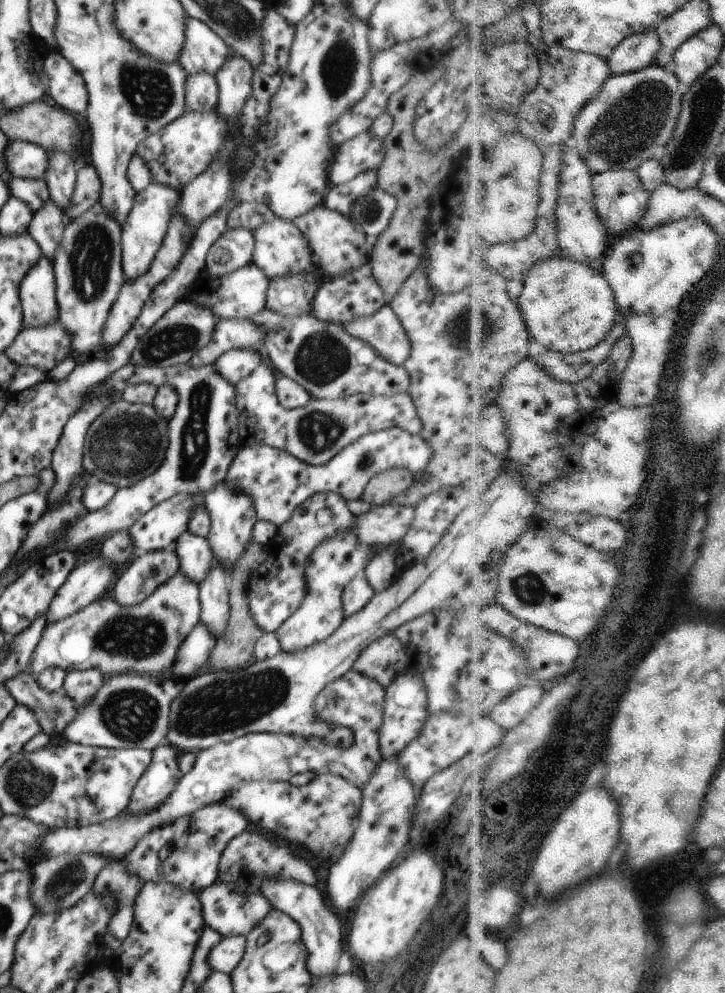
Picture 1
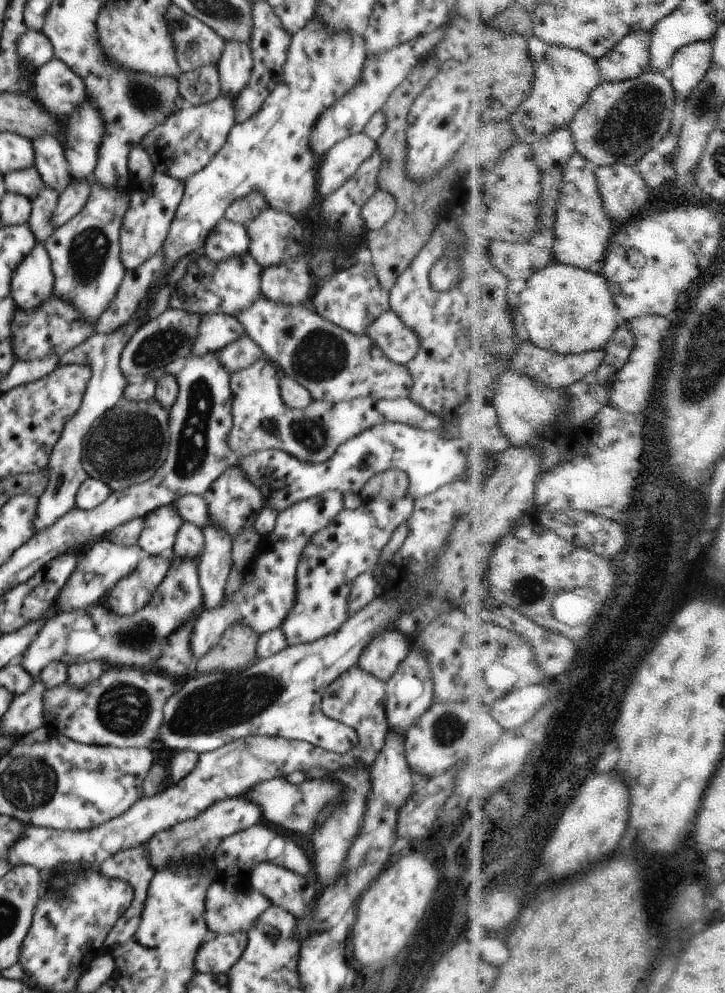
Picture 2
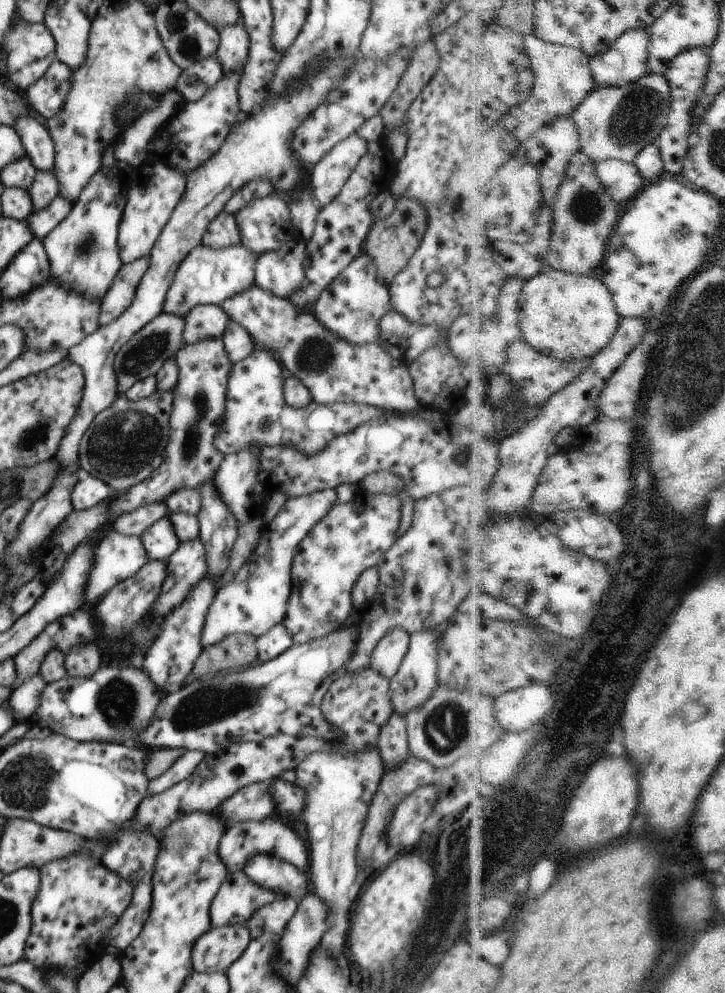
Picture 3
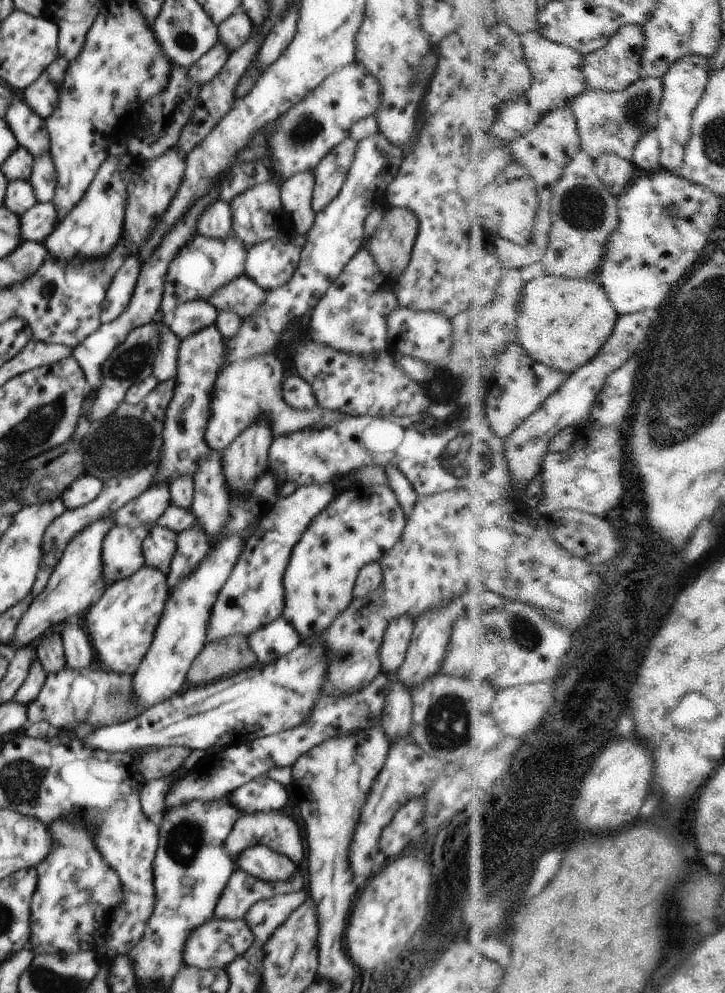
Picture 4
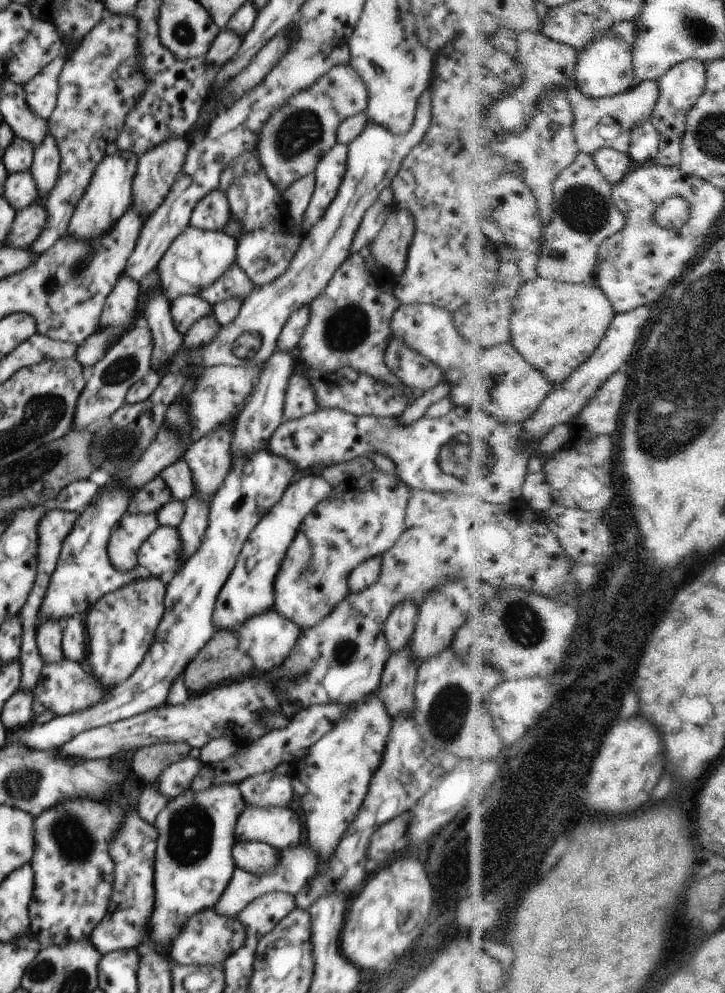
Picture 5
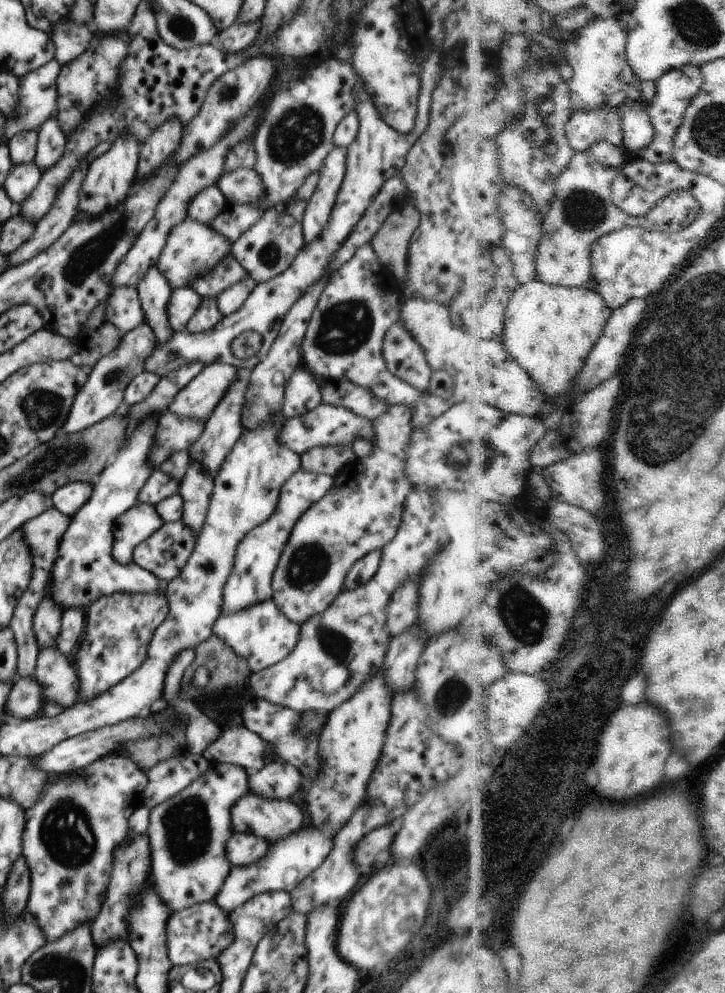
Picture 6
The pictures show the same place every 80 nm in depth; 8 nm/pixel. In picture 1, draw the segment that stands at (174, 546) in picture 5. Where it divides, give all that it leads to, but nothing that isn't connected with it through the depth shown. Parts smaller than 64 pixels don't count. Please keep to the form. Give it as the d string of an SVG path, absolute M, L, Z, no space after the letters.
M176 494L174 498L170 498L161 504L158 504L154 509L151 509L129 529L132 542L140 550L146 552L156 552L158 550L169 551L172 542L176 542L180 534L184 534L188 529L190 518L194 514L194 510L198 508L198 501L200 506L205 508L204 494Z

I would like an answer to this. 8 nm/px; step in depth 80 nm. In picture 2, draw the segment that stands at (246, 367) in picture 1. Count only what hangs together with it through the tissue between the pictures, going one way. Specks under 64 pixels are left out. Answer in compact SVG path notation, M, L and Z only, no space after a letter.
M244 335L218 352L217 359L230 374L244 370L262 357L262 349L248 335Z

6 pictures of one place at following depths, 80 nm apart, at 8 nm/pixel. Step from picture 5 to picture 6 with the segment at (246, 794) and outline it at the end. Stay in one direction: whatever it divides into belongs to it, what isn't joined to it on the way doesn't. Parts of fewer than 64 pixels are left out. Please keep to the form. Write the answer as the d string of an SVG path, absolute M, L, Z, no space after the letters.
M277 759L268 762L256 775L249 776L248 788L262 798L290 800L300 788L300 772L292 764L282 764Z

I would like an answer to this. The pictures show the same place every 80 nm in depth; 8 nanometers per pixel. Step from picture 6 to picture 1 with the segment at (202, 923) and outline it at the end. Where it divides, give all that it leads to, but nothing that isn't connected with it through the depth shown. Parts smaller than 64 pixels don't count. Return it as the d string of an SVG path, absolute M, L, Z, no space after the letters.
M244 936L222 937L222 940L206 956L211 971L230 975L244 956L247 938Z

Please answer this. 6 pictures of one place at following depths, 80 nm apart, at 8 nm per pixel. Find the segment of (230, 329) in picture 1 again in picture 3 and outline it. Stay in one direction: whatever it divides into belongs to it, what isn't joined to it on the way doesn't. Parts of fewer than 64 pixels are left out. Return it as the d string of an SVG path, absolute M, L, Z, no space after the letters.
M213 305L194 306L190 312L182 314L182 318L184 318L182 342L187 344L208 338L222 339L222 334L226 332L226 326L230 322L226 312Z

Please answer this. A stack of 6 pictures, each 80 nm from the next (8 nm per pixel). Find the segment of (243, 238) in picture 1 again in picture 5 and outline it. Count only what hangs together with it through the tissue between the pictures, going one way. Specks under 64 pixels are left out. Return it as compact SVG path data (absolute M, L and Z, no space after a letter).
M212 190L192 210L189 225L201 230L222 231L230 220L231 209L226 193Z

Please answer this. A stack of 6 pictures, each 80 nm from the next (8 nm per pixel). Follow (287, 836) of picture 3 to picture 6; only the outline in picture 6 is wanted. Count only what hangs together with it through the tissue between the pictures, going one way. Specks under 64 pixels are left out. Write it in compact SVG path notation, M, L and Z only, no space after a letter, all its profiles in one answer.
M250 790L232 806L232 826L236 832L254 834L266 840L296 834L304 824L300 808L286 800L262 800Z

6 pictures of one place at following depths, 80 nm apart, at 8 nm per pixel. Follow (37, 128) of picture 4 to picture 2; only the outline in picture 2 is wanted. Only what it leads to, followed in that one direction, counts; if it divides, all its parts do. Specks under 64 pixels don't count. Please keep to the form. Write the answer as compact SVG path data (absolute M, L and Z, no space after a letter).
M46 134L32 142L35 148L35 169L45 186L60 194L73 181L62 144L52 135Z

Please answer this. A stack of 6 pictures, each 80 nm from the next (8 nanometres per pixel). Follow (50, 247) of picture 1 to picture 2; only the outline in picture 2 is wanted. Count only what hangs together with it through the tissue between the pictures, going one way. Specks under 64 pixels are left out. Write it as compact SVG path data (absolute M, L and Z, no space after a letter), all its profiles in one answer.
M44 187L32 200L32 210L28 225L38 243L44 245L58 228L53 225L53 216L58 204L59 194L50 187Z

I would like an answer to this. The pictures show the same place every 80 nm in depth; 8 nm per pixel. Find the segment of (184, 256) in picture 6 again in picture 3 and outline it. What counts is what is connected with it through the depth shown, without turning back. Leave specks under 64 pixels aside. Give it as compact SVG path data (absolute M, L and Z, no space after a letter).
M242 244L228 248L201 245L190 250L190 254L180 262L174 280L166 292L163 311L166 314L180 316L190 312L194 306L222 306L220 302L228 300L238 292L246 292L246 288L254 286L254 260L255 255Z

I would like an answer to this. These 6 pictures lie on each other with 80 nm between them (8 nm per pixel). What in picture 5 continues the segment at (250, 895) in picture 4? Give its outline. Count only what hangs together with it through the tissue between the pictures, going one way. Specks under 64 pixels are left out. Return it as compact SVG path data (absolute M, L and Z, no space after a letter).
M298 846L298 848L282 852L282 858L278 860L278 864L274 864L274 870L270 868L270 872L250 874L250 872L244 872L240 868L236 868L232 880L228 882L224 893L215 905L214 911L218 912L220 916L235 918L252 900L258 899L264 894L281 891L285 894L296 895L304 888L308 878L312 878L316 874L316 862L318 862L318 858L308 846L306 848Z

